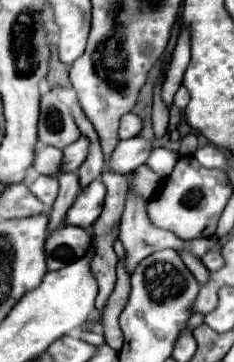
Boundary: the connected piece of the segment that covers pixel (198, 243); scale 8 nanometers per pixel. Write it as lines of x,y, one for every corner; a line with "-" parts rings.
128,189
128,195
126,195
126,207
124,207
124,213
122,213
122,221
120,221
120,235
118,239
124,243
124,249
126,249
126,257
124,257
124,263
126,263
126,269
128,271
134,271
136,263
140,263
144,257
148,257
150,253
154,251
160,251
160,249
176,249
176,251
188,251
196,257
202,257
206,251
210,251
216,243
216,239
192,239
192,241
184,241
180,237
176,237
172,231
166,231
166,229
160,229
156,227
150,217
148,217
148,199
140,197
138,193
134,193
132,189

